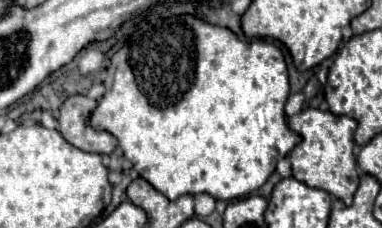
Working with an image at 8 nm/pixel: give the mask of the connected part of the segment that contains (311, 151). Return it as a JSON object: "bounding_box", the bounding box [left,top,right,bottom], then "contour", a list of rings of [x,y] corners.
{"bounding_box":[288,109,358,205],"contour":[[[304,109],[302,113],[292,115],[288,119],[288,125],[292,131],[296,131],[302,137],[302,143],[298,143],[288,155],[292,163],[294,179],[306,183],[308,187],[324,189],[330,195],[342,199],[346,205],[350,205],[358,189],[358,167],[354,157],[356,121],[352,117],[334,115],[330,111]]]}

